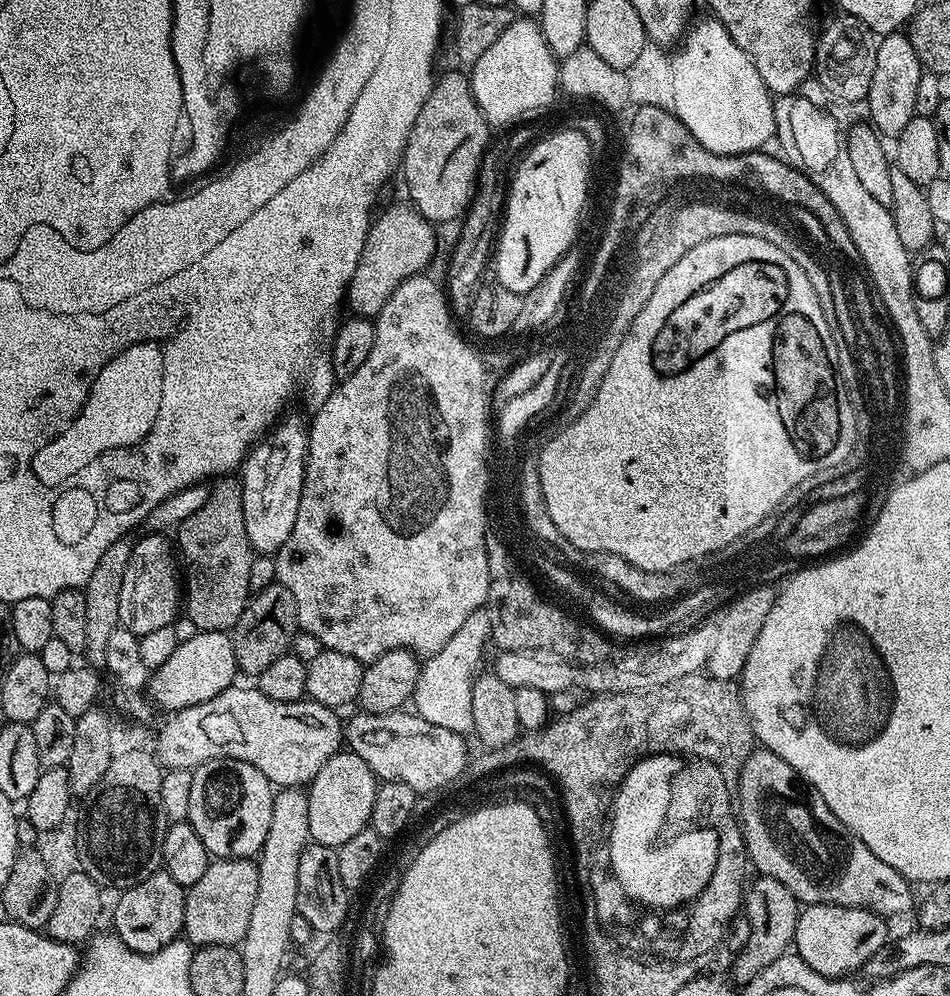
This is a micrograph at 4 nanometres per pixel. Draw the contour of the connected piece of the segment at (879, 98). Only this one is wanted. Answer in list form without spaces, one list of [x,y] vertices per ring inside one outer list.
[[[903,31],[889,32],[879,37],[874,76],[871,79],[866,106],[869,116],[867,119],[881,137],[900,136],[902,130],[906,130],[907,124],[917,116],[914,101],[921,71],[922,65],[918,54],[914,54],[914,46],[910,46]]]

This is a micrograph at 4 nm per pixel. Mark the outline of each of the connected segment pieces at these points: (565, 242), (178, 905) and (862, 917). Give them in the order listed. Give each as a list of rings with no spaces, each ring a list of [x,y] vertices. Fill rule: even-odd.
[[[573,130],[565,131],[566,132],[556,132],[553,136],[546,137],[545,140],[541,140],[541,138],[537,139],[535,143],[527,149],[526,155],[528,154],[528,157],[526,157],[524,161],[521,159],[519,163],[515,165],[514,175],[511,177],[510,187],[507,189],[506,207],[502,213],[502,227],[498,232],[498,243],[494,248],[494,268],[496,264],[494,275],[497,280],[502,282],[502,286],[506,286],[506,290],[514,290],[515,292],[523,294],[531,290],[532,287],[537,286],[543,276],[558,263],[560,257],[563,256],[569,248],[573,247],[575,240],[572,239],[576,236],[576,228],[579,229],[581,227],[581,217],[577,213],[577,208],[579,208],[578,201],[586,199],[592,154],[588,146],[588,140],[582,133]]]
[[[166,871],[150,874],[133,888],[125,888],[116,900],[116,909],[112,912],[114,934],[130,950],[150,954],[162,950],[171,940],[177,939],[184,930],[184,898],[185,888]],[[116,927],[116,928],[115,928]]]
[[[810,904],[799,909],[794,952],[802,957],[810,970],[823,976],[844,978],[852,974],[848,972],[859,973],[869,959],[879,957],[885,951],[888,924],[885,917],[870,909],[838,904]]]

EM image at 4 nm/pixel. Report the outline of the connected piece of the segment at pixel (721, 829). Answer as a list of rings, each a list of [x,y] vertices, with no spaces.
[[[735,813],[727,816],[726,823],[722,820],[713,821],[712,827],[720,840],[717,860],[720,866],[711,880],[712,884],[708,885],[707,891],[699,895],[695,903],[696,913],[692,918],[692,931],[687,936],[687,944],[684,944],[686,957],[694,956],[696,953],[711,953],[712,947],[715,944],[717,947],[723,941],[730,922],[741,911],[746,899],[746,881],[749,879],[750,861],[743,827]]]

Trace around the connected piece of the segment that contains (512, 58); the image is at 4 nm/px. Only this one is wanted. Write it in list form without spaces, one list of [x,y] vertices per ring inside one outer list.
[[[516,18],[502,34],[498,34],[498,39],[494,41],[494,46],[478,58],[478,62],[471,65],[470,79],[472,81],[472,93],[482,114],[487,118],[489,125],[493,129],[519,125],[527,121],[527,116],[531,112],[540,112],[543,108],[548,108],[556,100],[558,95],[558,85],[560,83],[560,70],[557,57],[553,56],[546,38],[540,32],[540,25],[532,18]]]

